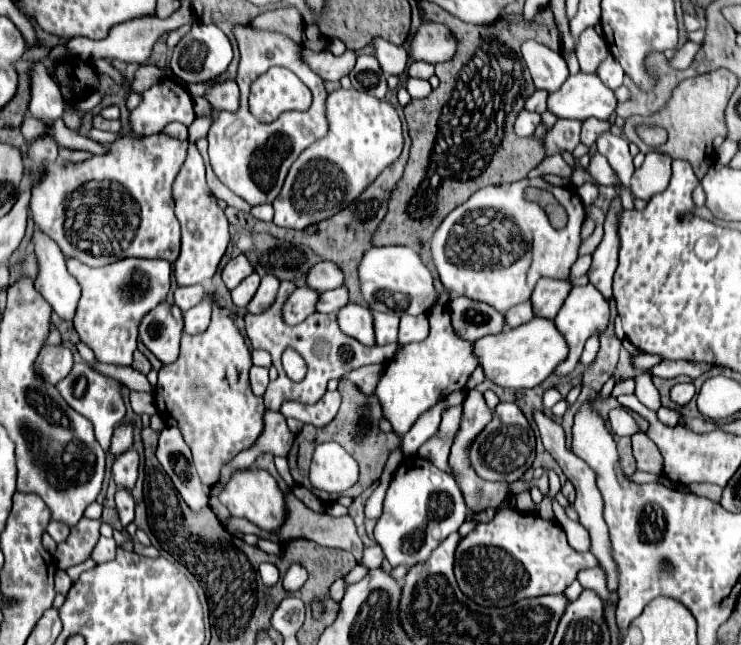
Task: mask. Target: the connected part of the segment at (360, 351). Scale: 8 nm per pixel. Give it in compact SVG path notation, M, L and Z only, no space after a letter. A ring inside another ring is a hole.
M282 281L280 283L280 289L276 293L276 301L264 311L264 313L258 313L258 315L252 315L248 313L246 315L246 335L250 339L250 345L252 349L266 349L270 355L272 355L272 365L278 369L278 379L276 383L270 383L266 393L264 393L264 403L266 403L266 409L270 411L278 411L282 401L284 399L296 399L296 401L302 401L302 403L314 403L318 401L324 393L326 393L326 383L330 379L340 379L344 373L352 371L352 369L358 369L362 365L374 365L374 363L388 363L396 349L398 349L398 343L392 343L392 345L374 345L374 347L366 347L362 345L360 341L344 335L340 329L338 329L338 323L336 323L336 314L324 314L314 313L312 317L306 317L306 321L302 321L300 325L296 327L288 327L284 321L282 321L282 305L286 301L286 297L294 291L294 283L288 283L288 281ZM286 347L294 347L308 363L308 375L302 383L294 383L286 377L284 369L282 369L282 363L280 363L280 355Z

